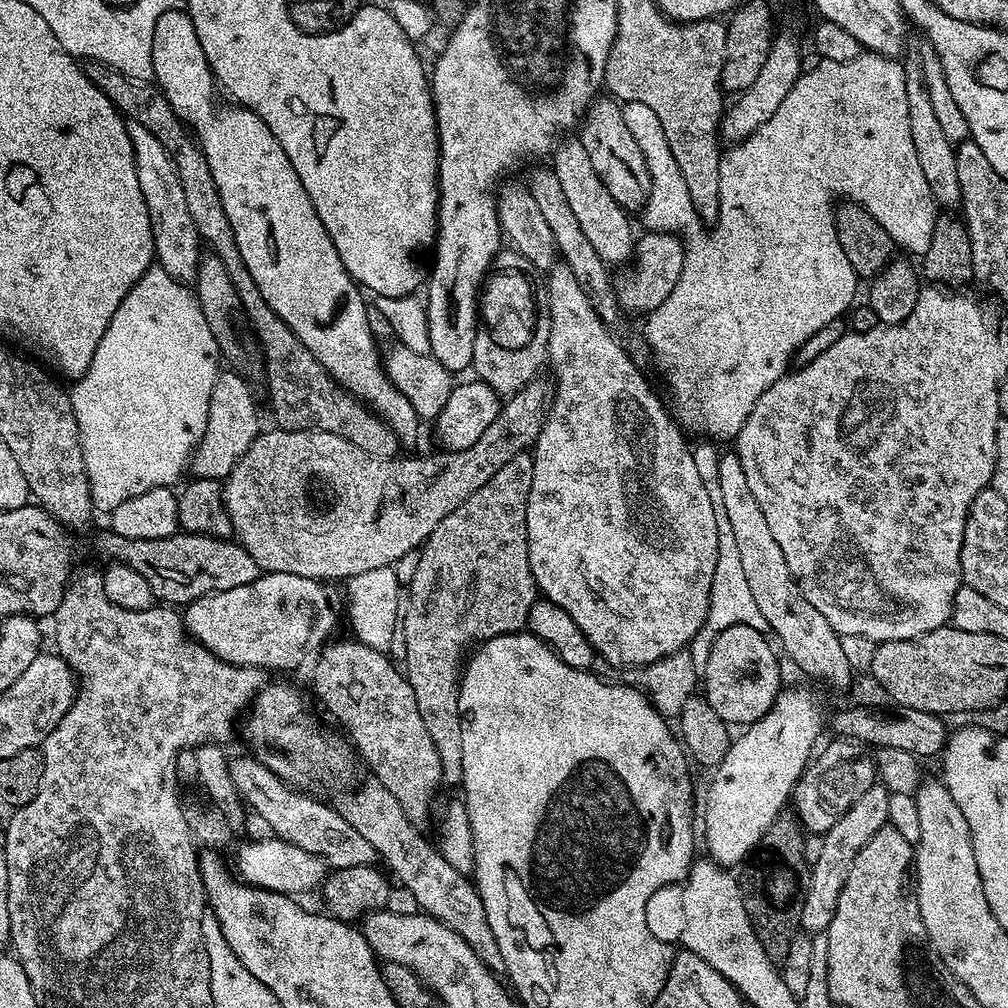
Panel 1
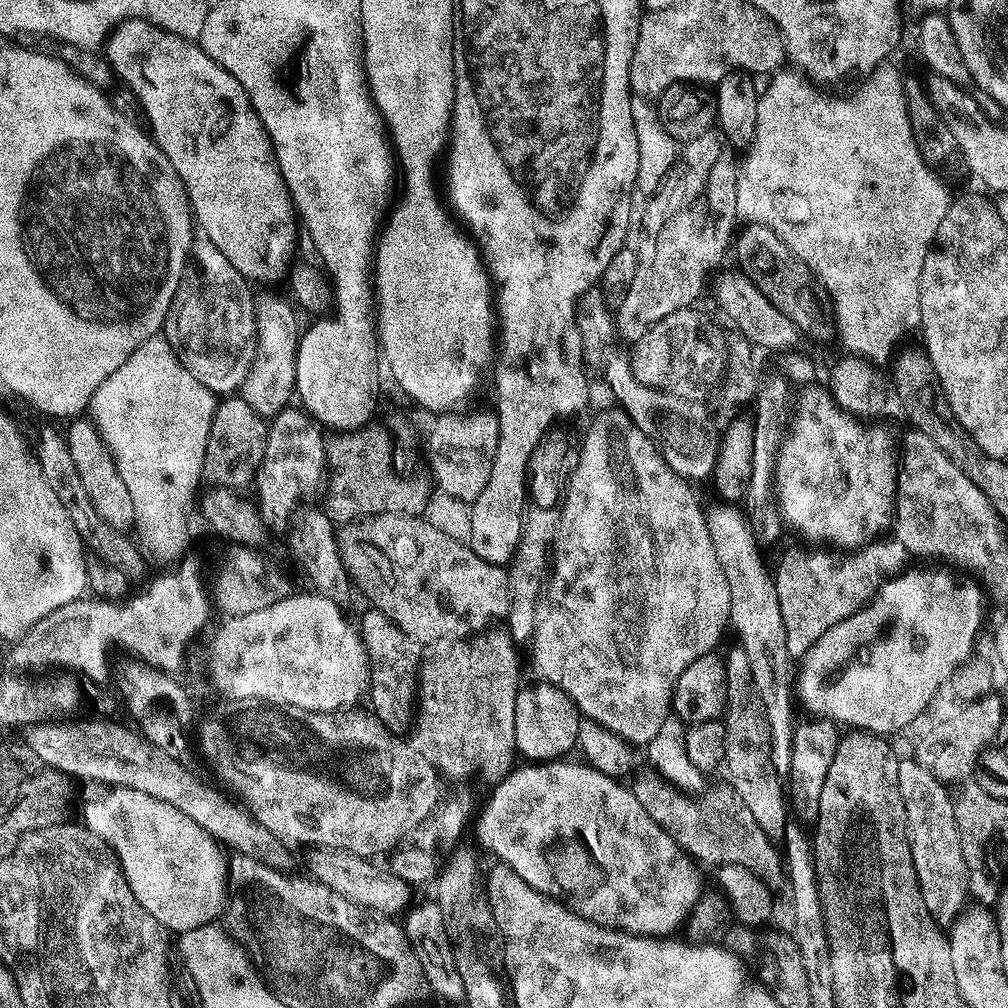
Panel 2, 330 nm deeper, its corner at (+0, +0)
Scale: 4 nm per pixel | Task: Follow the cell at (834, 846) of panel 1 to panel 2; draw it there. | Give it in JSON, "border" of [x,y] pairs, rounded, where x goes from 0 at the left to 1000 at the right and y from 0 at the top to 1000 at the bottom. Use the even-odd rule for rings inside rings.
{"border":[[[977,692],[957,697],[941,714],[929,718],[922,724],[921,730],[913,734],[907,746],[907,753],[924,764],[938,780],[948,780],[959,775],[968,765],[968,756],[976,743],[987,735],[992,719],[994,703],[987,698],[987,693]]]}

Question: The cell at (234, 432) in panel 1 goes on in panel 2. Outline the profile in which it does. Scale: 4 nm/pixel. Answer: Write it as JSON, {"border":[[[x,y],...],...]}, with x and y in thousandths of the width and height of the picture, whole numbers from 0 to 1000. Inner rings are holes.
{"border":[[[255,293],[254,304],[254,334],[252,336],[252,352],[246,370],[240,380],[240,395],[258,413],[269,415],[275,413],[280,406],[287,404],[294,388],[294,342],[296,340],[296,325],[294,329],[295,307],[289,301],[281,302],[272,294]]]}

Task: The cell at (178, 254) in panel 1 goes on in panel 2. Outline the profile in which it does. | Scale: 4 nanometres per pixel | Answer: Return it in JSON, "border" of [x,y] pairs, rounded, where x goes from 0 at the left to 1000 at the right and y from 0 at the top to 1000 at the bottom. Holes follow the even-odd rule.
{"border":[[[201,232],[191,237],[188,258],[192,265],[184,269],[179,278],[173,300],[163,317],[161,332],[169,339],[179,362],[188,367],[188,371],[192,371],[192,375],[196,375],[200,383],[204,383],[212,391],[230,391],[239,384],[252,349],[254,304],[251,283],[240,272],[236,272],[232,264],[228,264],[227,258],[220,253],[220,248],[216,248],[216,244],[212,244],[212,240],[208,240],[208,236]]]}

